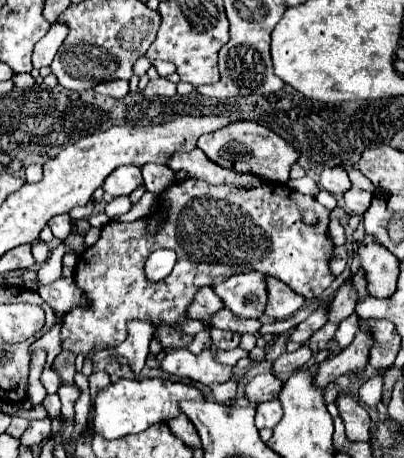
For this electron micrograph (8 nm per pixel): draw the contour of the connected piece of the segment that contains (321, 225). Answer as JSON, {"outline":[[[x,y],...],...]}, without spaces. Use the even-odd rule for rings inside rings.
{"outline":[[[185,179],[175,181],[159,195],[159,207],[165,211],[165,221],[159,225],[155,233],[147,229],[149,217],[137,219],[133,223],[117,223],[111,221],[101,229],[99,241],[85,249],[79,255],[75,267],[75,285],[83,291],[89,303],[71,309],[63,315],[61,327],[61,349],[71,351],[75,355],[89,355],[93,349],[117,347],[127,337],[127,321],[145,319],[153,325],[153,339],[161,343],[163,349],[167,345],[175,345],[175,349],[187,349],[193,341],[193,335],[187,335],[179,329],[181,323],[189,321],[187,309],[193,303],[195,293],[201,287],[217,285],[227,277],[243,271],[261,271],[269,277],[277,277],[287,283],[295,293],[315,299],[321,297],[329,285],[333,283],[333,275],[329,273],[329,257],[333,251],[333,243],[327,239],[327,223],[329,209],[319,205],[315,197],[301,195],[287,185],[279,183],[263,183],[259,187],[237,187],[237,185],[209,185],[203,179]],[[313,211],[317,215],[315,225],[307,225],[303,221],[303,213]],[[155,249],[173,249],[177,253],[177,263],[173,271],[163,281],[149,281],[145,275],[145,261]]]}

